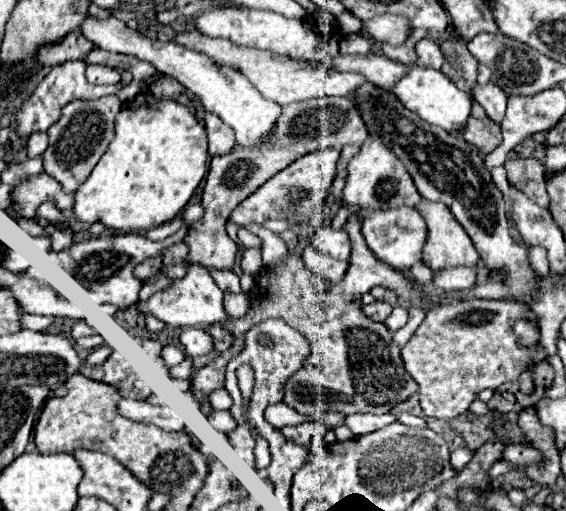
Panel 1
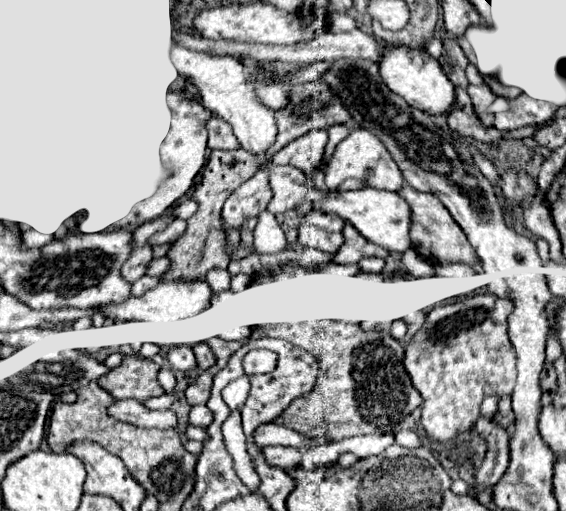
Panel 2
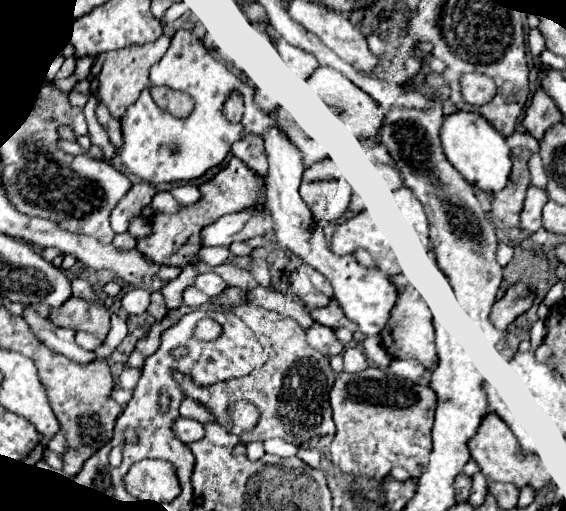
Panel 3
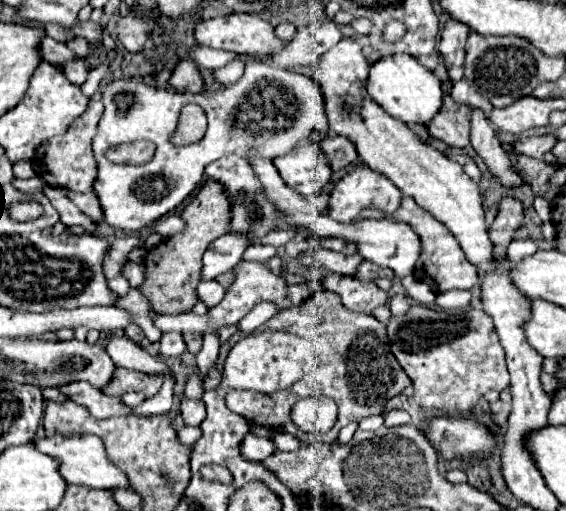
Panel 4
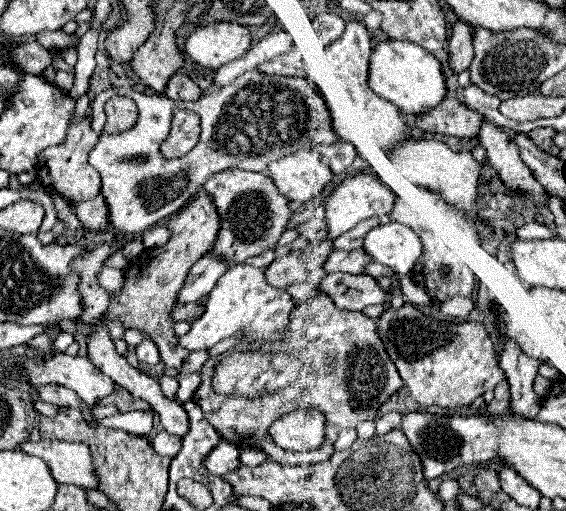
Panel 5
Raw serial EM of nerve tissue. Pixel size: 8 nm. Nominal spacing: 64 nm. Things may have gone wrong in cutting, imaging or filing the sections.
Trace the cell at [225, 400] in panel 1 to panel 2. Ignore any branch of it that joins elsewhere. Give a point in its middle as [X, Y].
[199, 415]

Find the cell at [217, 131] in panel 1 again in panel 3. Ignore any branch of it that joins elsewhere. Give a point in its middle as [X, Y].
[251, 152]

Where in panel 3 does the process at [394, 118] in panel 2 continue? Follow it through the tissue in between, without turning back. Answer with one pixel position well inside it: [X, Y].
[465, 247]

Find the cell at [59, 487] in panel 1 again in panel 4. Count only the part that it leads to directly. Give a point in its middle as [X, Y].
[22, 482]

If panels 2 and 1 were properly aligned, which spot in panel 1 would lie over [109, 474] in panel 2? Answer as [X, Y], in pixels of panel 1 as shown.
[102, 474]

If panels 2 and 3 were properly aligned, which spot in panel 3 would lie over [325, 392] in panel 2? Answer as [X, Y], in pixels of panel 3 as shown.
[257, 381]

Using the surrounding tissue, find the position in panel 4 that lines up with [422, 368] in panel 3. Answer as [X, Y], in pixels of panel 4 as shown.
[465, 286]

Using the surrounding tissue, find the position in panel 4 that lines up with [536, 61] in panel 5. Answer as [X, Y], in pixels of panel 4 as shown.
[526, 64]

